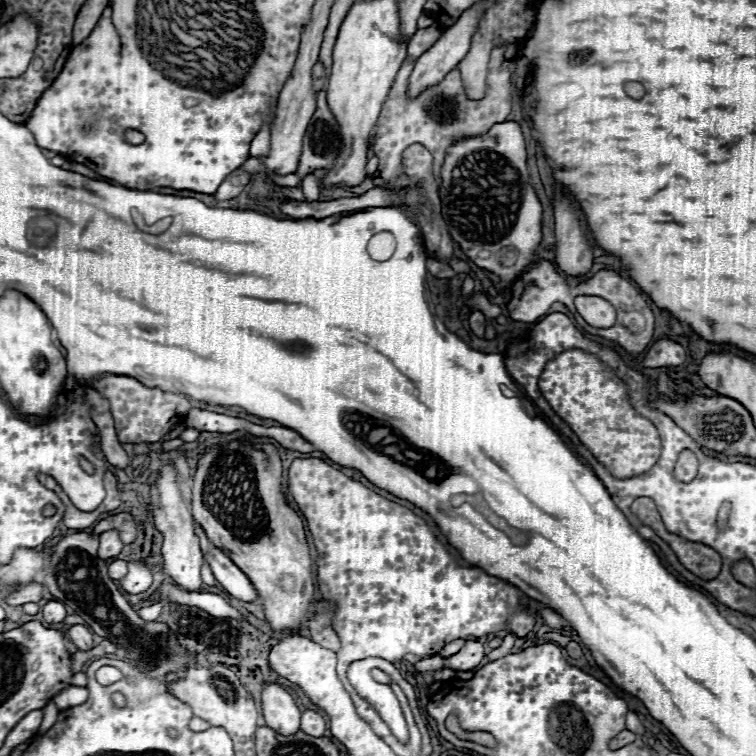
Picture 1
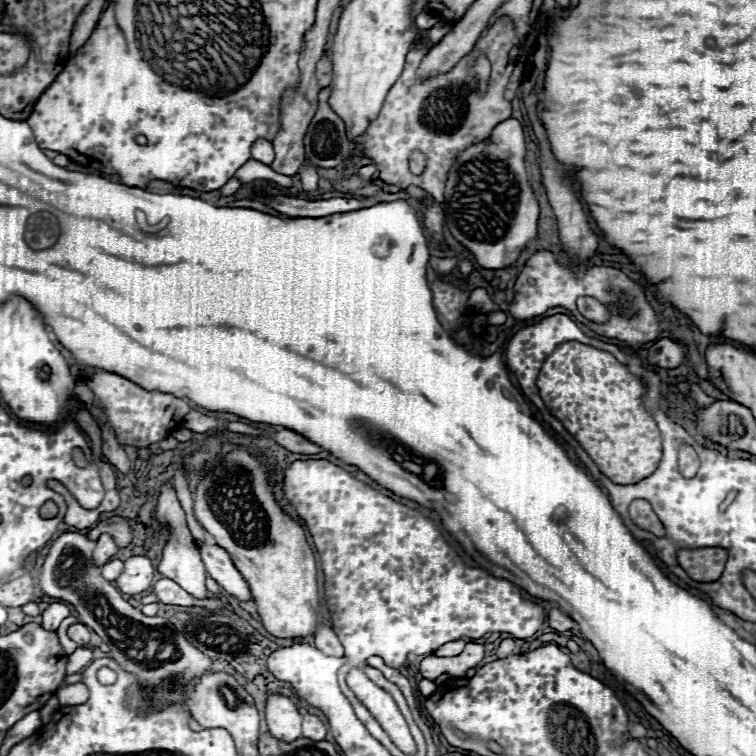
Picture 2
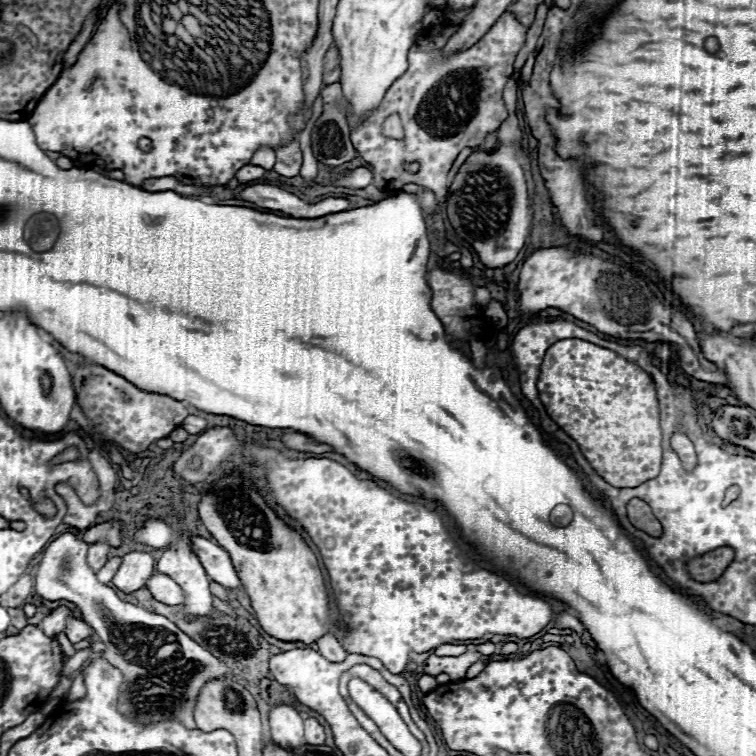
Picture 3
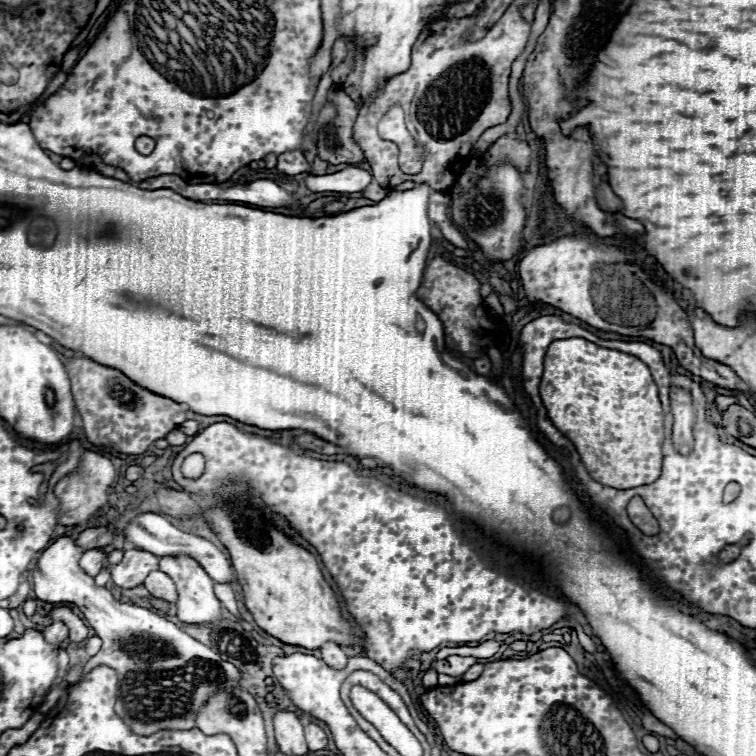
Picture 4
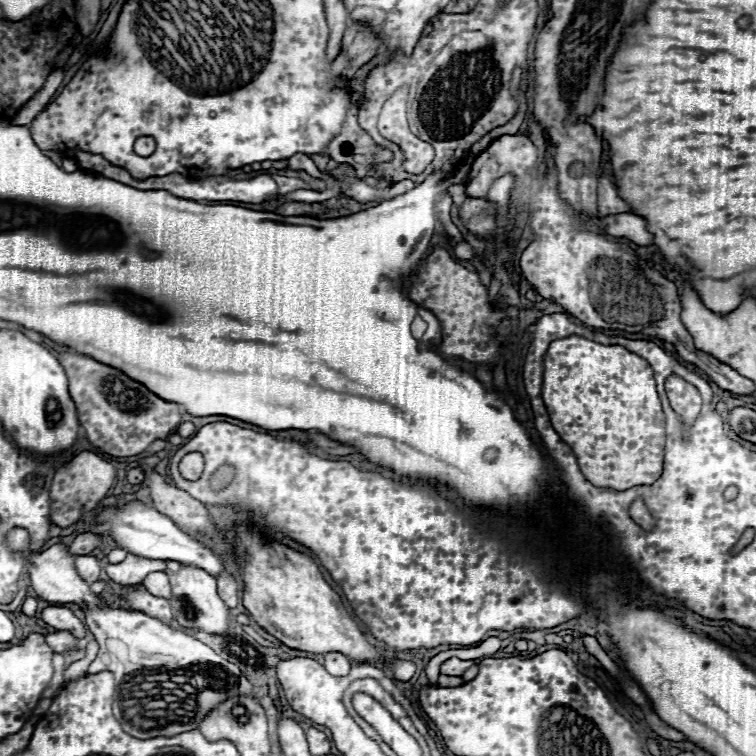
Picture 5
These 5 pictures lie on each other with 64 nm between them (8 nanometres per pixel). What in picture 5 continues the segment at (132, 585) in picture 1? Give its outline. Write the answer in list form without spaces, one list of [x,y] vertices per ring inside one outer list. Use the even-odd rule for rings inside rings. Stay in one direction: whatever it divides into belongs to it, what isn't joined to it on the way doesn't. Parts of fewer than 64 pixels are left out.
[[[128,552],[120,564],[106,566],[106,576],[120,586],[132,586],[142,584],[150,572],[162,572],[165,568],[165,561],[146,559]]]

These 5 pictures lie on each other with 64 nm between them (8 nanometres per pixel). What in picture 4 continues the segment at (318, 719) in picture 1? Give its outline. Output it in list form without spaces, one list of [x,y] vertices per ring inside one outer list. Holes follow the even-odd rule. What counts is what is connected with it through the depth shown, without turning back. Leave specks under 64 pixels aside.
[[[310,722],[310,724],[306,726],[306,742],[308,742],[308,748],[310,748],[310,750],[322,750],[322,748],[326,748],[326,744],[328,744],[324,730],[322,730],[320,726],[316,726],[314,722]]]

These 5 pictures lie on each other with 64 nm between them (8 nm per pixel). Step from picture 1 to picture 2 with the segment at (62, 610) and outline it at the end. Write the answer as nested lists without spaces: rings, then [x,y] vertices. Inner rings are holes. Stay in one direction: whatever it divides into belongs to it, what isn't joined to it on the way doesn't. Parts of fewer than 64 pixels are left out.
[[[54,602],[54,604],[50,604],[50,606],[42,612],[42,618],[44,618],[44,620],[42,620],[42,626],[44,626],[46,630],[56,630],[66,616],[70,616],[68,606],[64,606],[64,604],[60,604],[60,602]]]

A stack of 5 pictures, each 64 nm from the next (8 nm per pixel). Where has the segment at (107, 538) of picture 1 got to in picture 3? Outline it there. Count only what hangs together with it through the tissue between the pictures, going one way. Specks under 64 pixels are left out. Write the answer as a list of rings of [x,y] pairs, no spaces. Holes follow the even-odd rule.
[[[104,540],[90,546],[90,550],[88,550],[88,564],[92,566],[92,570],[100,570],[106,564],[110,548],[112,546],[108,542],[104,542]]]

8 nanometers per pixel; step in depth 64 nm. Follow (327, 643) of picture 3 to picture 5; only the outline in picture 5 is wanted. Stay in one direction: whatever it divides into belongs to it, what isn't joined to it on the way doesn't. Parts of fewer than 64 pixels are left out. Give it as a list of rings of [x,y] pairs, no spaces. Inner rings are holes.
[[[328,652],[328,654],[324,656],[324,666],[326,666],[326,670],[328,670],[330,674],[344,676],[344,674],[348,674],[348,670],[350,670],[350,660],[348,660],[344,654],[340,654],[340,652]]]

